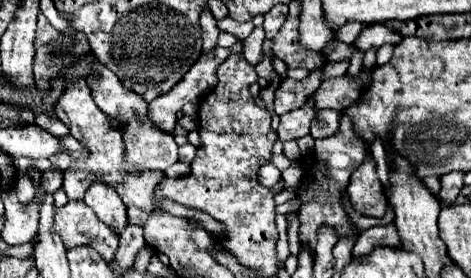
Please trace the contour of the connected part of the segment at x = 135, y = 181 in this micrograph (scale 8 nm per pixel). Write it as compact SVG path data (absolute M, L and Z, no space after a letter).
M78 79L78 81L72 81L70 85L66 85L66 91L54 105L54 111L56 111L56 117L68 125L70 135L74 139L78 139L88 149L88 157L84 161L72 161L70 167L64 171L64 187L62 189L66 191L68 199L76 201L78 197L84 195L84 191L90 187L90 183L94 179L104 179L122 197L124 205L128 209L128 223L144 227L146 219L150 217L152 209L156 207L154 189L160 185L160 181L164 181L166 175L162 171L136 169L134 165L128 165L124 161L126 153L124 153L122 133L120 133L120 129L112 127L108 117L94 105L90 89L84 79Z

